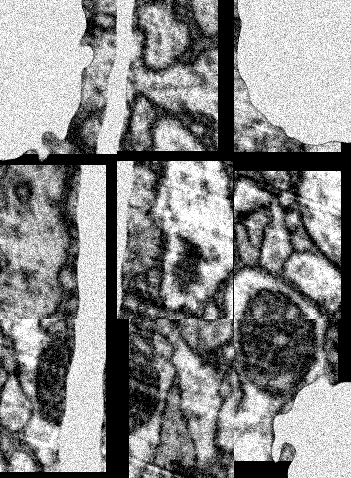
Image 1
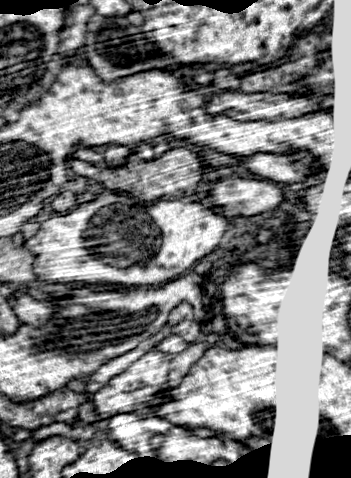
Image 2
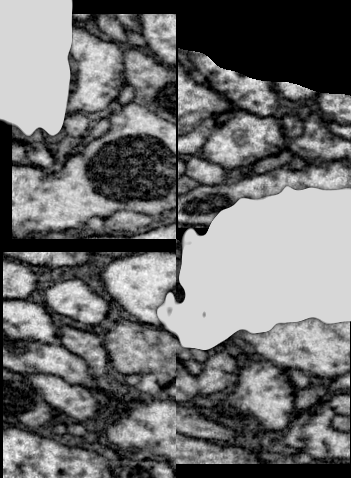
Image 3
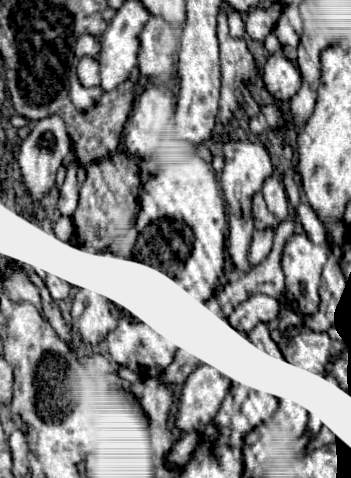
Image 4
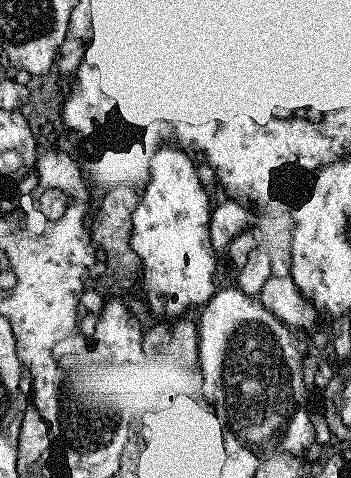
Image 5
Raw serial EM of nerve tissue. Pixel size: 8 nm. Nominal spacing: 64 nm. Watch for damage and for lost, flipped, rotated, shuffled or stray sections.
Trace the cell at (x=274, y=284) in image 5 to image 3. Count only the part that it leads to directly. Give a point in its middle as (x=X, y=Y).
(x=245, y=138)

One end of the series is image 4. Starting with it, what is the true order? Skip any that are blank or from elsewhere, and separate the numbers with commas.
4, 3, 2, 1, 5

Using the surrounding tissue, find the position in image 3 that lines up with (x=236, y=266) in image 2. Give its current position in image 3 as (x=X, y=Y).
(x=267, y=446)

